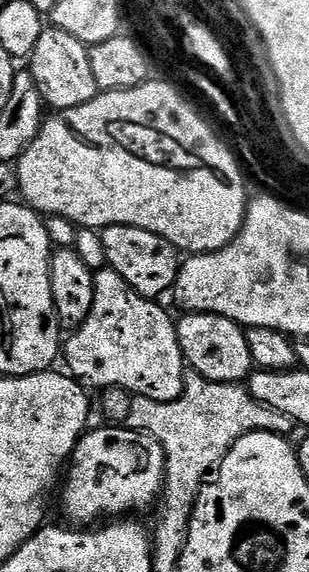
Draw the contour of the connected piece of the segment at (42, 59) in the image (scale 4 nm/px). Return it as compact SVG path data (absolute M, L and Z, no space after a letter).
M45 28L38 43L34 43L34 51L30 58L32 79L45 106L56 111L82 107L82 103L90 103L90 99L96 97L98 90L94 83L94 71L90 71L88 50L89 46L74 39L72 35L66 35L61 29Z

